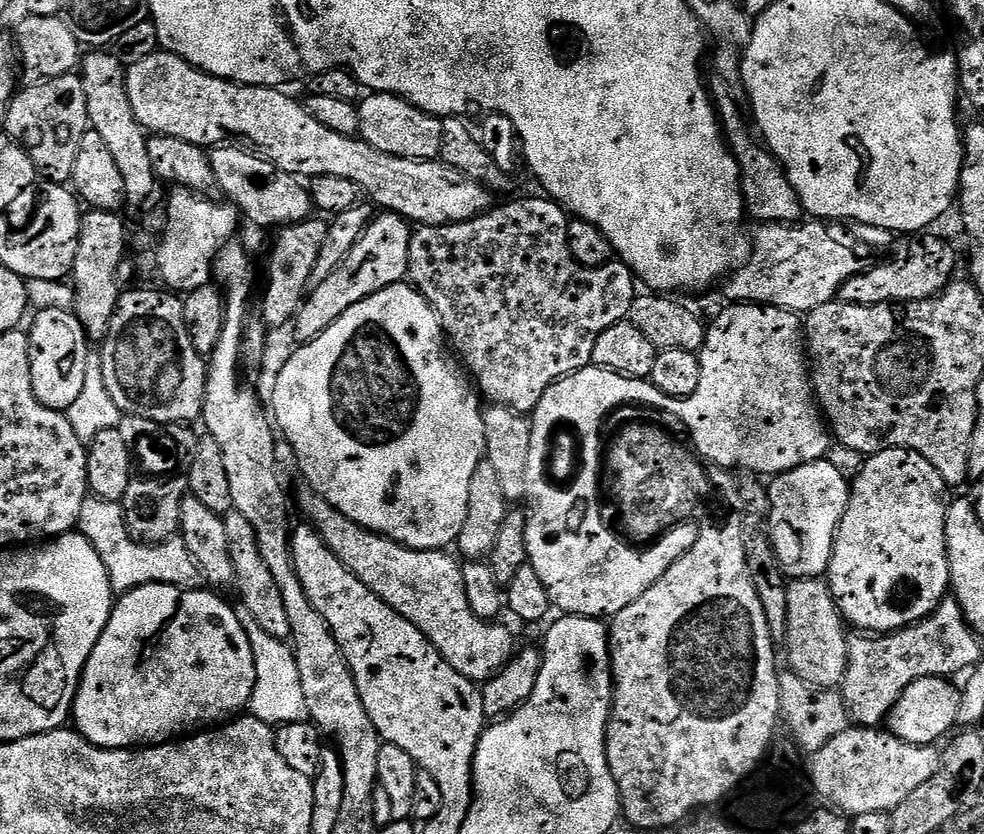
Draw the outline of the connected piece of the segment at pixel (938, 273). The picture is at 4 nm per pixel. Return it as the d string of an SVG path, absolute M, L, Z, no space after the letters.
M920 234L908 244L904 256L882 264L878 268L868 267L850 278L838 293L839 303L858 306L878 306L879 304L905 304L919 300L933 300L948 284L952 283L956 272L956 252L944 240L932 234Z

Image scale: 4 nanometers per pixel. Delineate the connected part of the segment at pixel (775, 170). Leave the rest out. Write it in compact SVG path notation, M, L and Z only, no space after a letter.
M717 95L717 96L715 97L715 100L714 100L714 107L715 107L715 110L716 110L716 115L717 115L718 119L719 119L719 121L720 121L720 126L721 126L721 129L722 129L722 131L723 131L724 139L725 139L725 141L726 141L726 143L727 143L728 149L732 151L732 156L733 156L734 159L737 160L737 162L740 164L740 189L742 190L742 194L744 195L744 206L745 206L747 215L748 215L749 217L751 217L751 219L752 219L752 216L753 216L753 218L756 219L755 223L756 223L757 225L761 225L761 224L798 224L798 223L801 223L802 217L805 215L804 207L800 204L800 199L798 198L798 194L797 194L796 191L794 190L794 186L789 182L789 180L788 180L788 175L786 175L786 174L784 173L784 167L780 165L780 161L777 160L776 157L773 156L772 153L768 151L767 147L765 147L765 145L764 145L763 143L761 143L761 141L760 141L759 139L757 139L757 137L754 135L753 129L750 127L749 121L746 119L746 116L745 116L745 120L746 120L746 121L744 121L744 116L743 116L742 113L740 113L740 108L739 108L738 105L736 105L736 100L735 100L735 98L732 97L732 96L720 96L720 97L719 97L719 96Z

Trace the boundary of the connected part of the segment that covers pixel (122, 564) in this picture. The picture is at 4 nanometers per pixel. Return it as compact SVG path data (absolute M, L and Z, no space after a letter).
M89 498L82 502L78 530L98 550L108 571L112 591L116 594L131 592L144 584L192 586L198 580L198 569L184 541L173 538L162 544L142 544L133 540L124 518L123 507L115 500Z

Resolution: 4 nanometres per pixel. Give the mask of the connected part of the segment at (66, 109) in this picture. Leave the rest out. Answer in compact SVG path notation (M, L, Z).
M69 74L37 83L28 96L17 94L8 107L8 117L2 125L7 139L17 143L30 154L37 173L45 181L67 185L74 174L74 162L84 135L90 130L86 90L79 75Z

